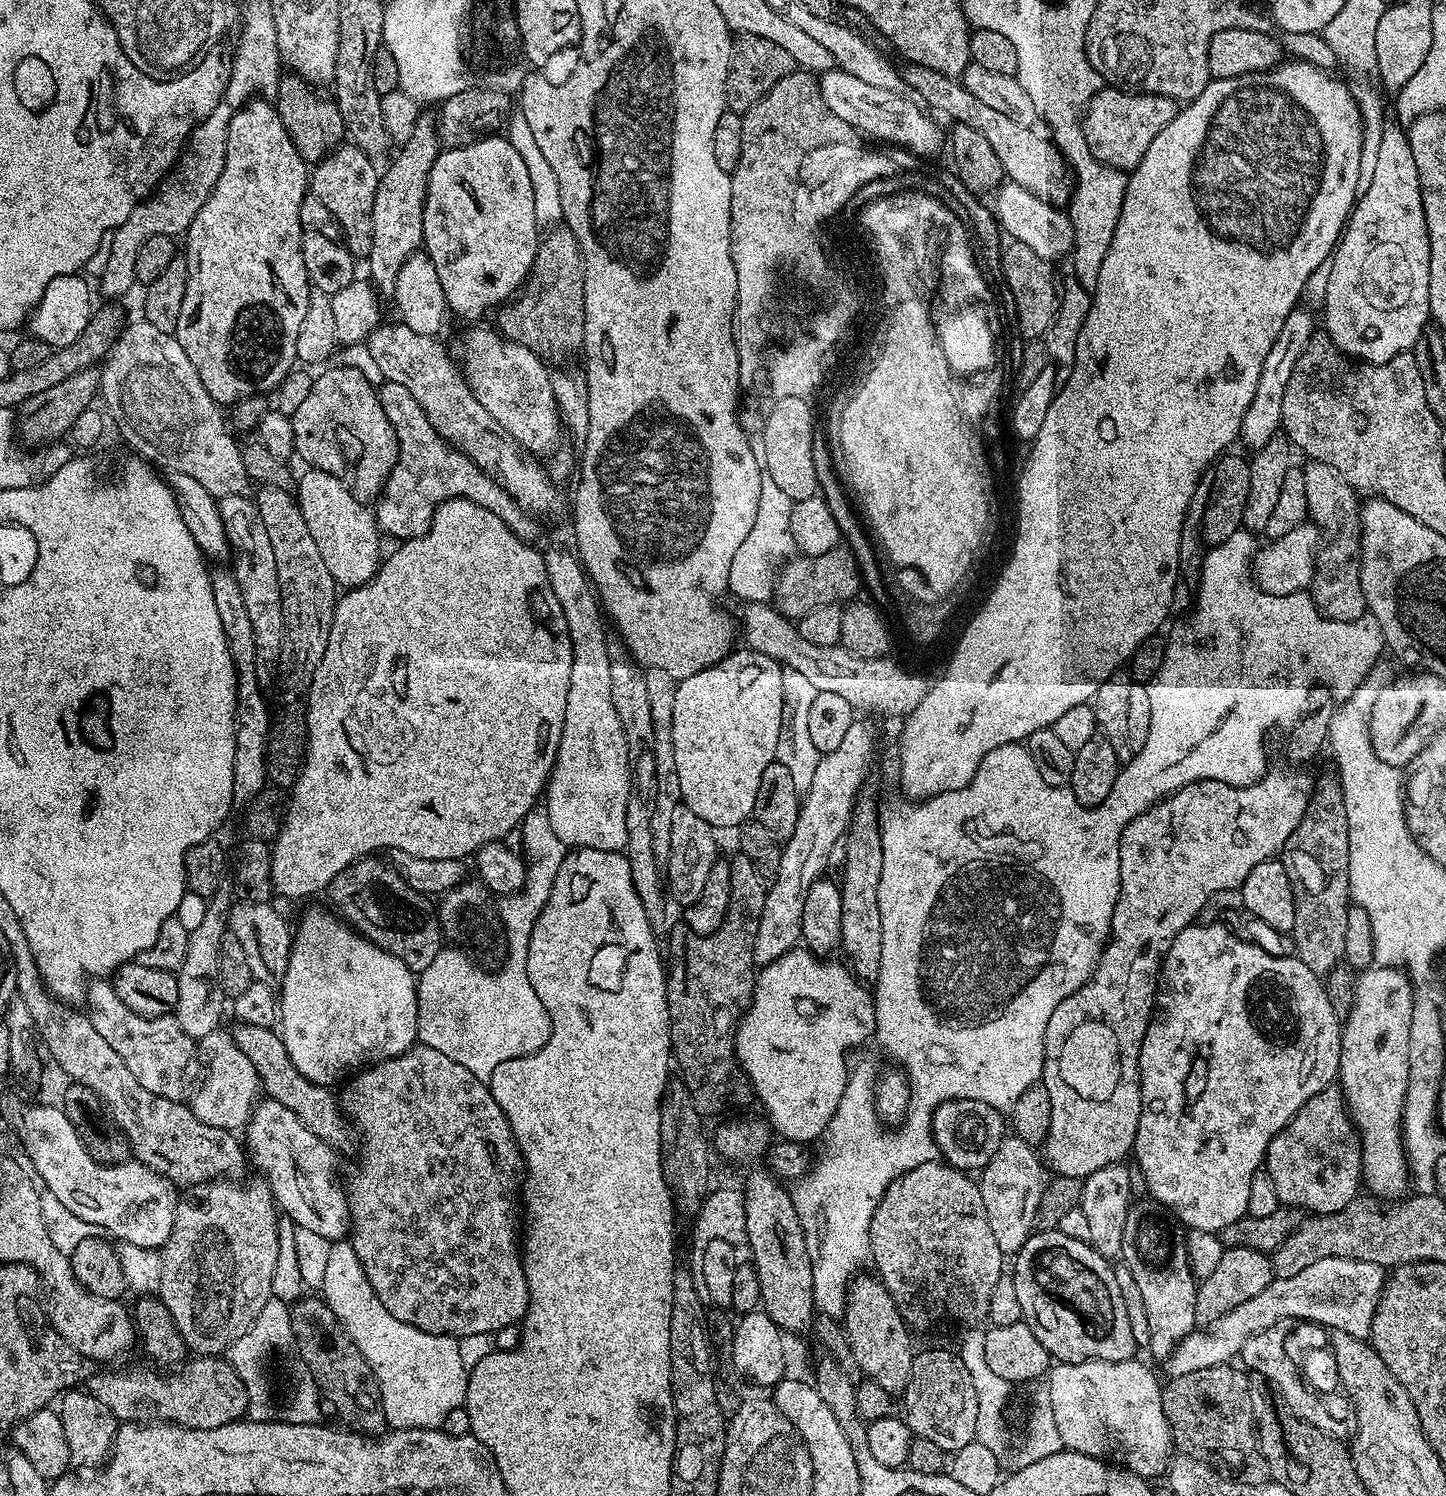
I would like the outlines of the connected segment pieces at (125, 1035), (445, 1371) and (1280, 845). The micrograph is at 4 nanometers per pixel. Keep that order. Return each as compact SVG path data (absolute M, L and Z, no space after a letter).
M96 978L93 980L96 981L93 984L91 981L86 988L86 1005L88 1004L86 1012L92 1017L94 1030L98 1030L98 1034L102 1034L102 1038L106 1038L106 1042L110 1042L110 1047L118 1053L118 1058L122 1058L122 1062L126 1062L130 1074L134 1074L134 1078L138 1078L138 1082L142 1082L142 1086L146 1086L146 1090L150 1090L152 1094L158 1094L162 1098L183 1101L186 1096L184 1079L188 1076L188 1067L191 1069L194 1064L194 1040L183 1032L175 1015L139 1016L134 1014L134 1010L130 1010L130 1006L126 1006L126 1002L122 1002L122 998L118 998L118 994L112 989L111 983L107 979Z
M351 1243L331 1245L324 1260L322 1298L330 1306L344 1333L358 1346L380 1387L388 1428L431 1428L443 1425L450 1410L461 1407L468 1389L470 1369L462 1362L459 1339L418 1330L390 1314L374 1294Z
M1273 767L1264 773L1255 784L1247 784L1245 788L1235 788L1226 782L1217 780L1195 780L1192 784L1178 788L1171 796L1152 805L1141 816L1135 816L1122 830L1120 835L1120 896L1112 911L1112 931L1110 939L1105 943L1100 960L1096 963L1096 969L1092 976L1076 992L1070 993L1050 1014L1050 1022L1046 1026L1044 1035L1044 1074L1042 1083L1050 1094L1050 1124L1046 1135L1043 1137L1044 1152L1042 1148L1042 1160L1053 1173L1067 1174L1077 1178L1083 1178L1094 1174L1094 1170L1102 1170L1102 1166L1119 1164L1125 1158L1124 1155L1133 1151L1136 1143L1136 1131L1140 1121L1140 1047L1142 1038L1148 1029L1148 1022L1154 1015L1154 1001L1156 999L1156 986L1160 975L1160 966L1168 947L1172 945L1172 939L1183 928L1188 927L1197 919L1196 916L1211 901L1212 896L1218 890L1236 890L1243 884L1246 874L1258 862L1266 862L1273 859L1277 854L1283 853L1284 844L1290 838L1298 826L1298 822L1304 817L1304 811L1308 805L1309 789L1304 789L1304 784L1292 772L1284 768Z

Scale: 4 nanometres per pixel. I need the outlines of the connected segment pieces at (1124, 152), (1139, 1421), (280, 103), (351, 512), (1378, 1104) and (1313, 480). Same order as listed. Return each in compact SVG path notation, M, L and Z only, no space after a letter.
M1104 86L1088 101L1086 111L1082 116L1084 138L1096 161L1108 168L1131 170L1142 162L1146 150L1150 150L1150 142L1176 117L1178 104L1170 96Z
M1077 1359L1072 1362L1076 1364L1057 1363L1046 1380L1047 1403L1065 1449L1111 1458L1129 1472L1153 1478L1169 1471L1174 1441L1164 1413L1161 1381L1156 1381L1155 1374L1138 1361Z
M284 74L280 77L280 85L274 97L276 113L282 118L282 126L290 134L290 142L294 142L294 150L304 159L305 164L315 166L325 160L330 153L340 147L346 136L344 119L338 110L335 99L315 96L313 89L305 84L299 76Z
M315 470L305 473L300 480L300 489L295 489L294 495L302 510L302 518L306 518L306 526L318 546L318 554L322 554L322 562L326 562L326 570L330 570L337 585L345 589L358 588L375 576L382 563L382 533L377 517L373 509L371 512L368 509L371 507L357 500L352 489L337 476Z
M1369 966L1359 975L1352 992L1352 1009L1348 1012L1348 1020L1346 1016L1343 1021L1340 1034L1338 1087L1344 1093L1344 1107L1352 1119L1352 1127L1358 1133L1363 1187L1369 1188L1373 1192L1369 1193L1381 1201L1399 1201L1409 1191L1410 1177L1402 1125L1404 1096L1408 1093L1408 1043L1414 985L1398 968Z
M1308 462L1306 464L1306 466L1303 465L1302 471L1304 473L1304 481L1306 482L1306 506L1308 507L1311 523L1315 524L1317 528L1323 530L1325 533L1344 531L1338 533L1329 544L1327 541L1327 543L1319 549L1318 559L1316 561L1316 573L1312 575L1311 582L1311 587L1313 589L1316 588L1316 592L1314 591L1316 607L1321 610L1327 610L1333 620L1353 620L1355 618L1363 617L1366 612L1366 605L1364 602L1364 595L1362 594L1362 586L1360 585L1358 540L1353 533L1352 536L1348 533L1351 528L1352 531L1354 528L1354 512L1353 509L1352 512L1348 509L1348 504L1344 501L1344 488L1346 489L1345 481L1342 479L1340 473L1334 470L1334 466L1330 466L1329 464L1318 464L1315 462Z

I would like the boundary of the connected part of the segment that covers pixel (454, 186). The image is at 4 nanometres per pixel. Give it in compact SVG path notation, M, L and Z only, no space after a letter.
M489 134L441 151L428 175L422 244L437 271L438 280L445 290L445 302L452 312L468 316L472 308L480 312L491 304L500 306L513 299L528 279L537 243L538 225L534 218L530 174L526 174L522 156L507 138Z

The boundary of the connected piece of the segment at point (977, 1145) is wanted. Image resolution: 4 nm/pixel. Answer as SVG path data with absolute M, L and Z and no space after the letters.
M947 1100L932 1113L932 1136L936 1140L939 1155L956 1169L983 1170L990 1158L994 1158L1005 1135L1005 1113L986 1102Z

